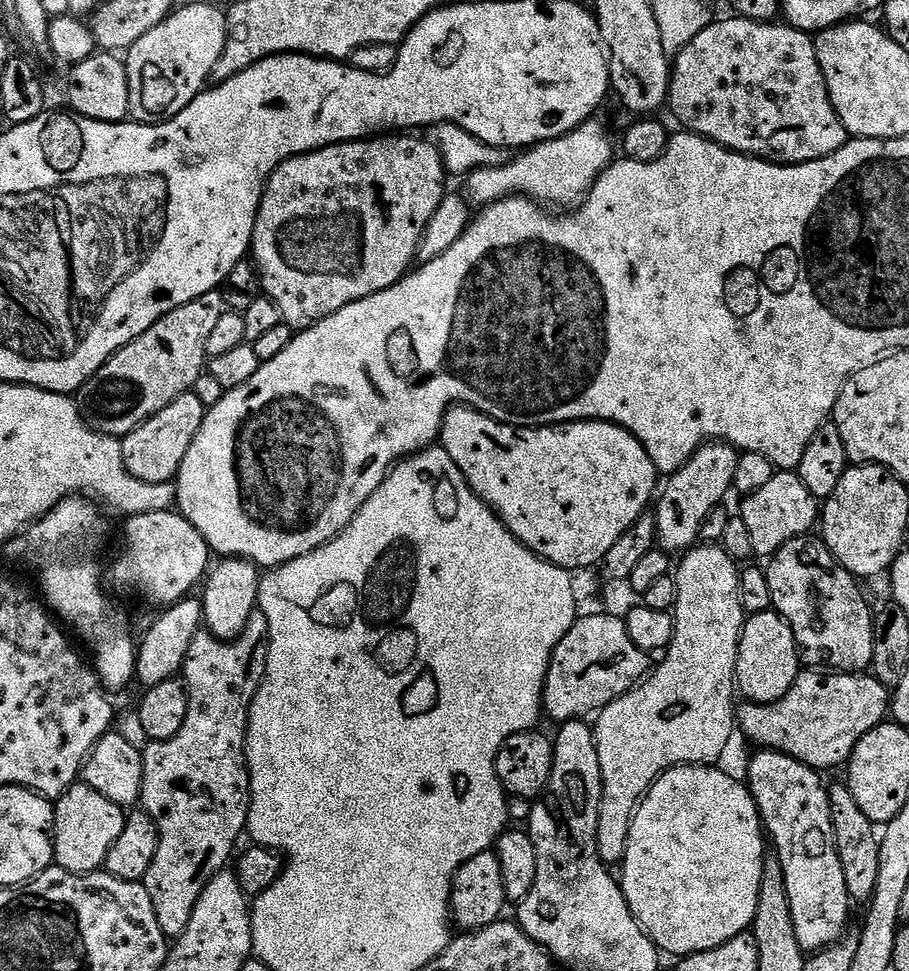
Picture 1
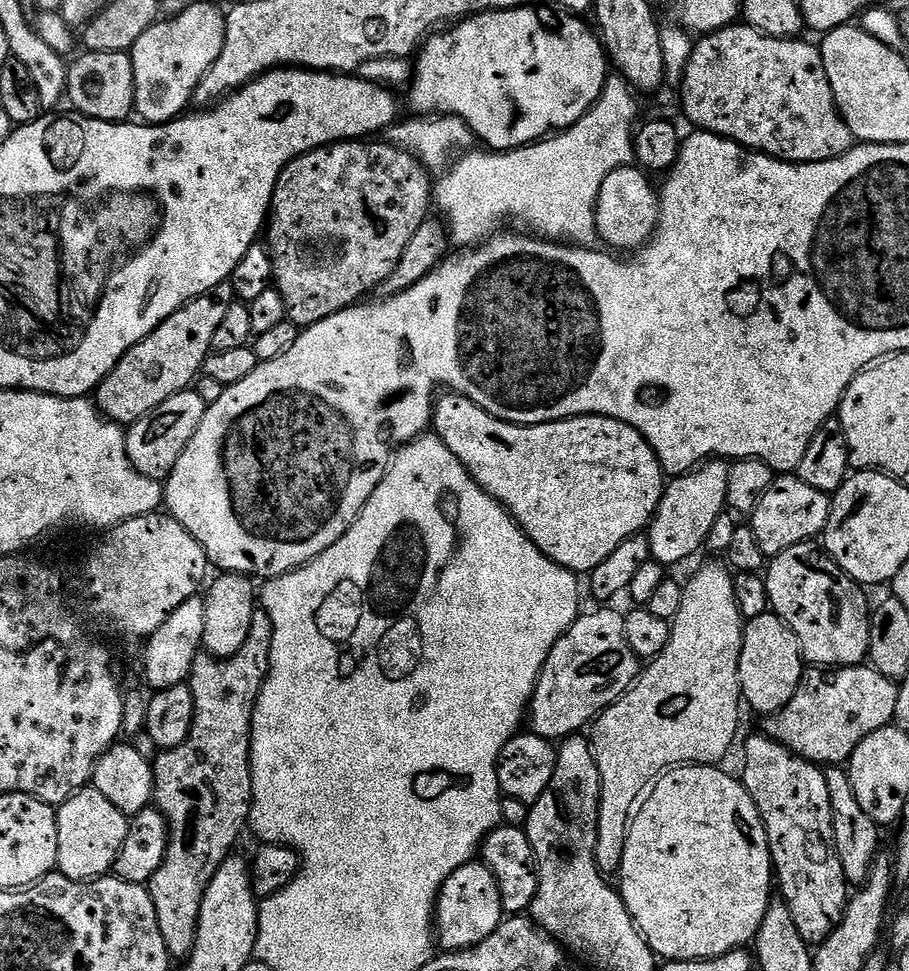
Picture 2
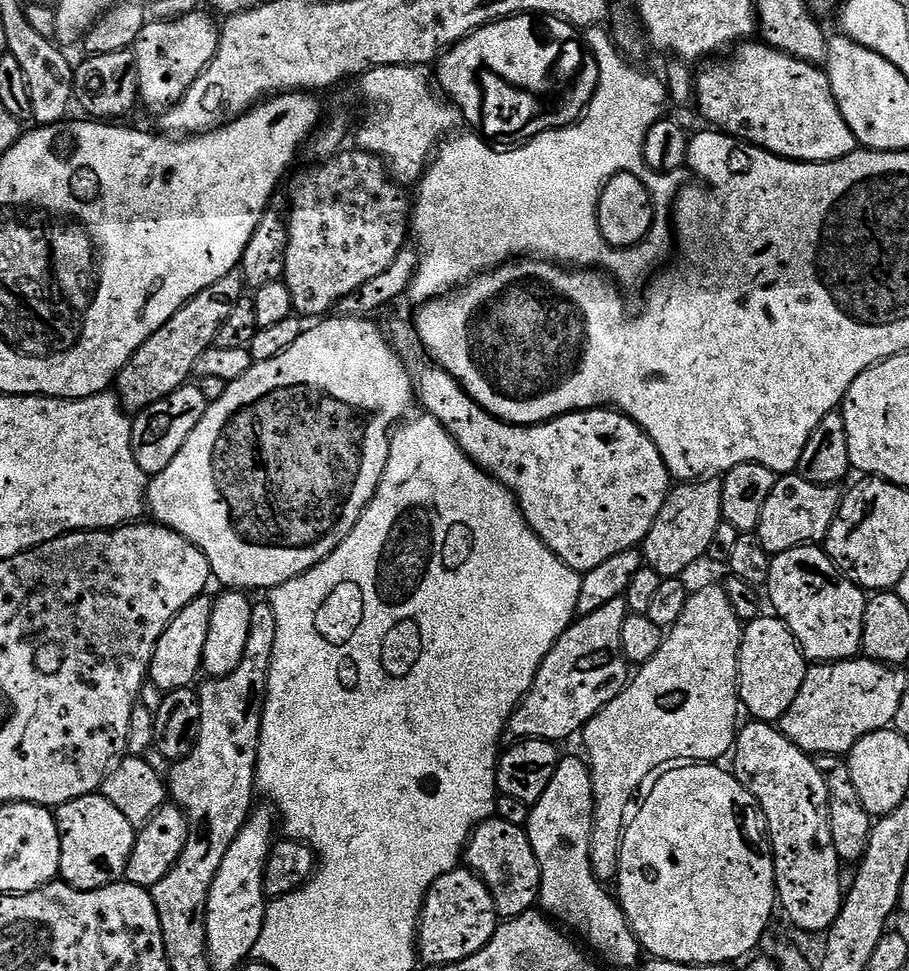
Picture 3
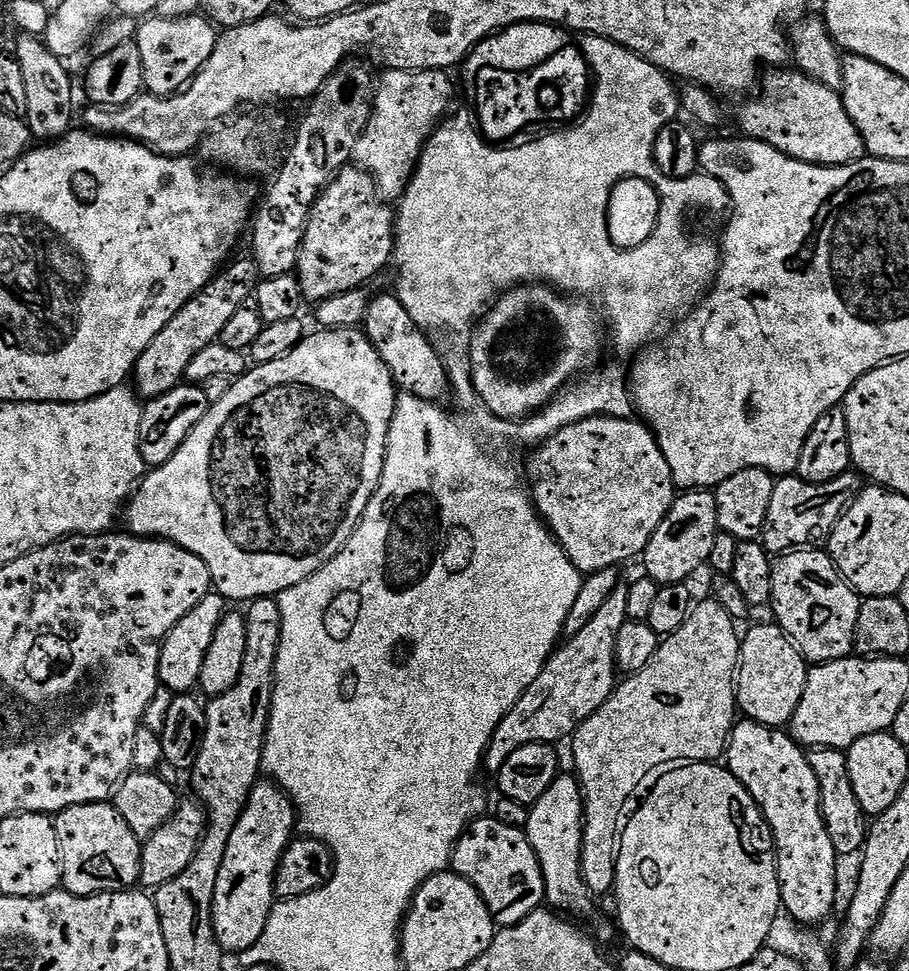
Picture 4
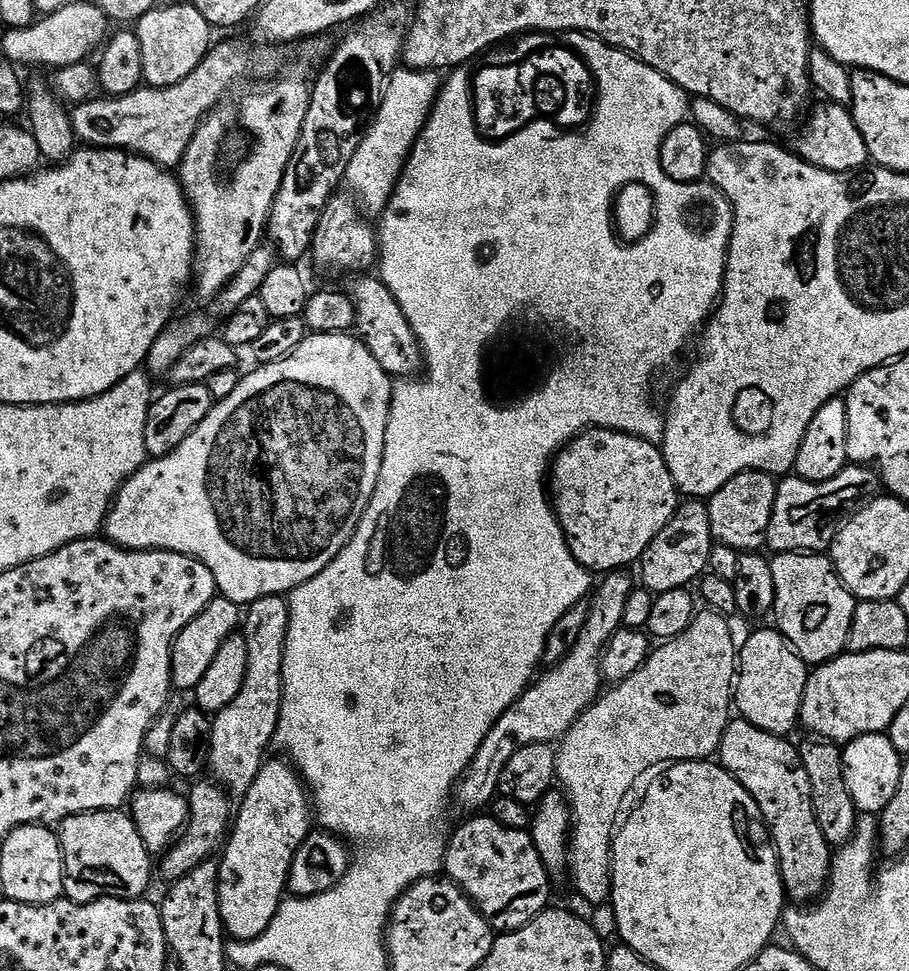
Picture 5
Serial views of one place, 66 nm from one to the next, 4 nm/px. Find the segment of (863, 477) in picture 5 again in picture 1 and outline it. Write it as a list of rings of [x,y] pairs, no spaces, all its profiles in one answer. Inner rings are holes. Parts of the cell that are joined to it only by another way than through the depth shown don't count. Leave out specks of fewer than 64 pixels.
[[[792,470],[777,471],[776,476],[762,486],[762,490],[749,492],[741,500],[744,501],[738,508],[738,515],[750,529],[756,556],[760,558],[771,558],[778,550],[782,550],[782,546],[786,546],[786,542],[809,535],[817,527],[822,515],[821,501],[810,494],[810,490],[806,490],[800,475]]]

